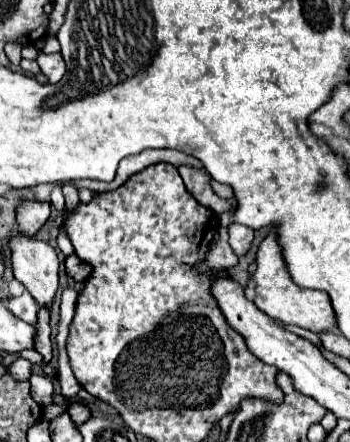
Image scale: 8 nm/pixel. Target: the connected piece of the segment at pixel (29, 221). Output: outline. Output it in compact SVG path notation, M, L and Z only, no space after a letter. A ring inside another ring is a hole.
M25 201L17 209L17 225L19 225L21 235L33 237L47 219L49 219L49 203Z

